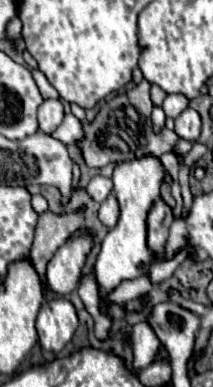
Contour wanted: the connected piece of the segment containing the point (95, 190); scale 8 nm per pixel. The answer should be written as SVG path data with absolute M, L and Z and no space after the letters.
M94 176L88 186L86 192L96 200L96 202L104 202L106 196L112 192L112 180L104 178L104 176Z

